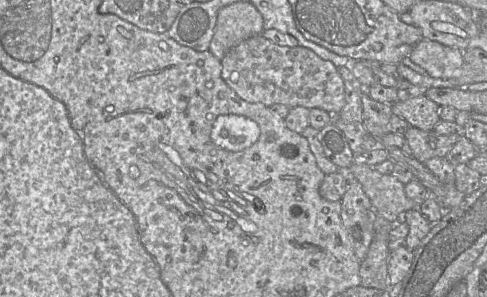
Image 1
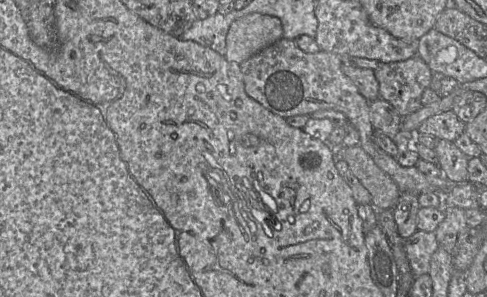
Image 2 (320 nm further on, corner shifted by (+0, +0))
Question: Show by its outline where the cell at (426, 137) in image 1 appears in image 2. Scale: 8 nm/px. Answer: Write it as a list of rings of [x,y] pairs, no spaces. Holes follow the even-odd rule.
[[[439,139],[433,149],[438,157],[438,166],[450,183],[457,184],[468,180],[468,161],[455,142]]]

